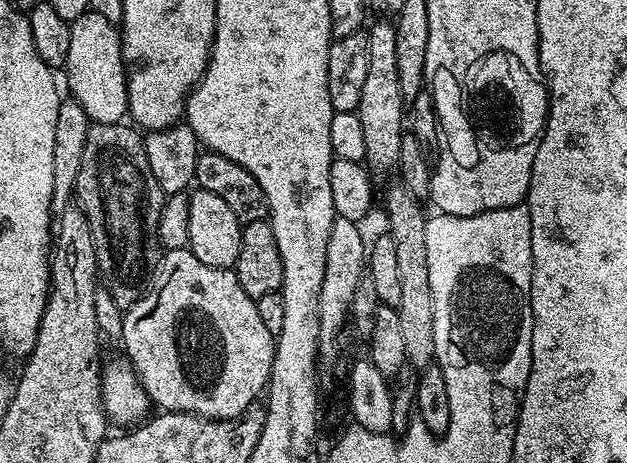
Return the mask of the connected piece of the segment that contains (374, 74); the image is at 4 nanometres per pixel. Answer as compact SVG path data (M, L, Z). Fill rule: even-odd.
M376 19L371 25L372 22L366 29L370 71L366 71L358 114L366 141L364 161L367 168L379 178L378 176L386 176L391 169L393 172L398 166L398 151L402 151L402 139L406 129L406 102L402 87L398 87L398 62L394 47L395 24L388 19Z

